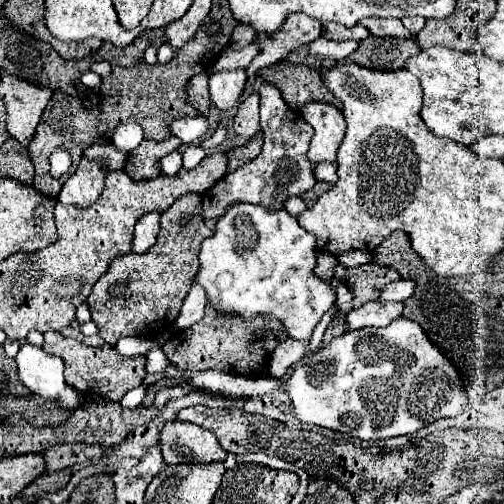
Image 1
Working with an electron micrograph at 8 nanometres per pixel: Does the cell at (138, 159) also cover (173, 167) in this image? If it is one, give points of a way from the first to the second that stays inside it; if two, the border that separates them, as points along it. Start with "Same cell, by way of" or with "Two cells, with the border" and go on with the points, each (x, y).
Two cells, with the border (161, 176), (158, 161), (160, 161), (160, 159), (163, 158), (163, 156), (167, 156), (167, 154), (170, 154), (175, 150), (181, 150)

